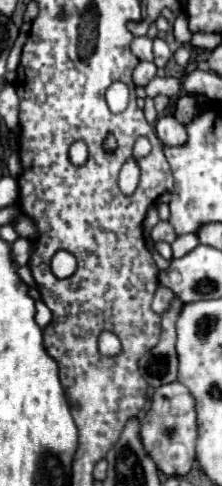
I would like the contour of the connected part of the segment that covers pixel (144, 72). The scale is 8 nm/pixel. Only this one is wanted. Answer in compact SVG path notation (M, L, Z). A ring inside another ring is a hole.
M140 61L134 69L134 83L144 87L156 75L156 65L150 61Z

